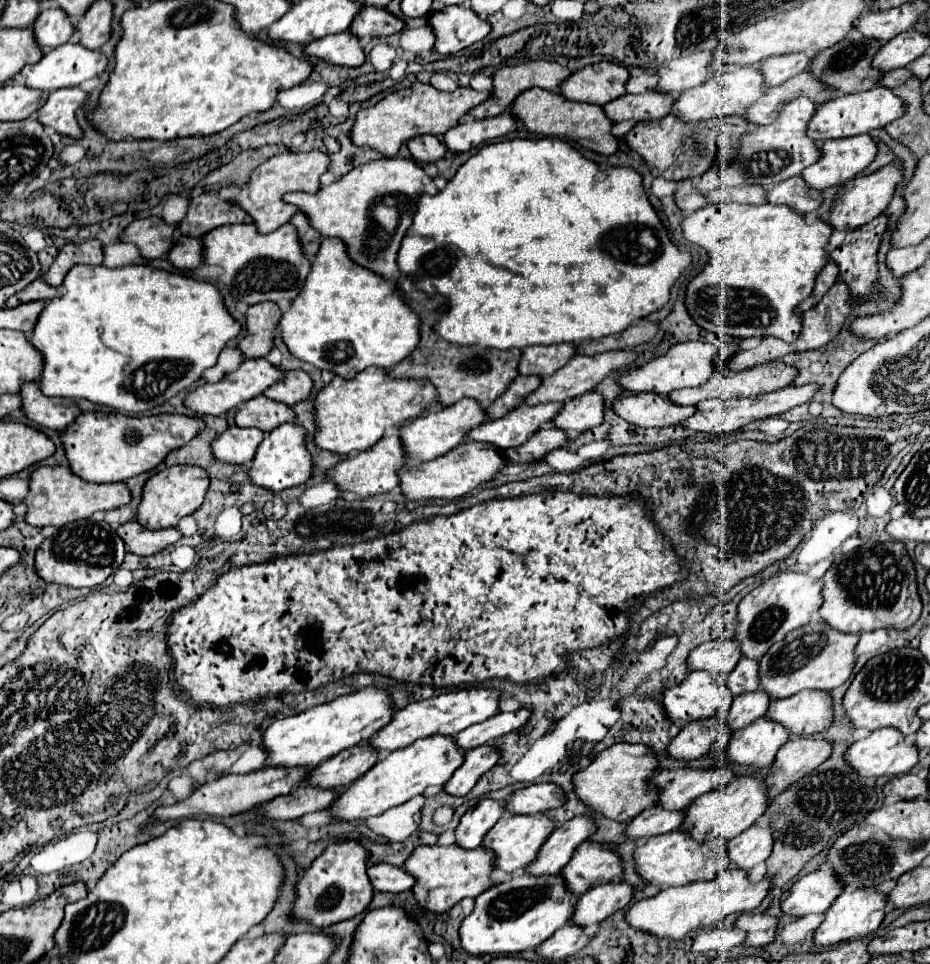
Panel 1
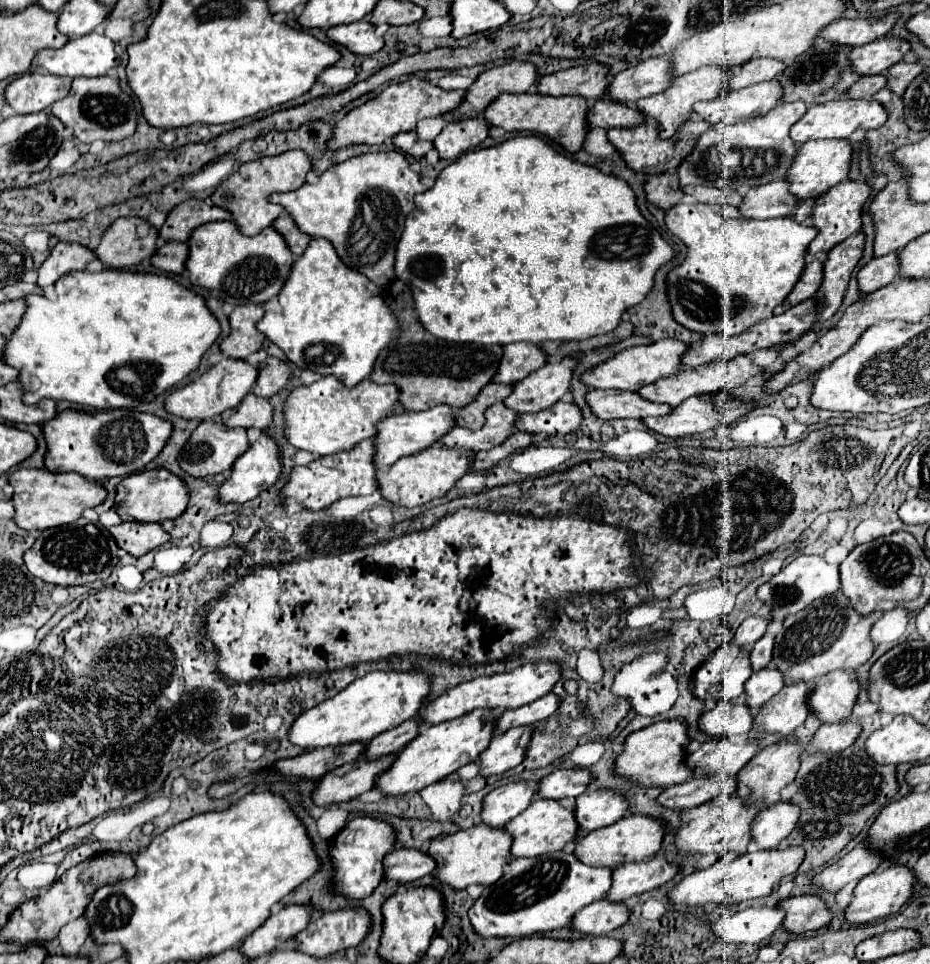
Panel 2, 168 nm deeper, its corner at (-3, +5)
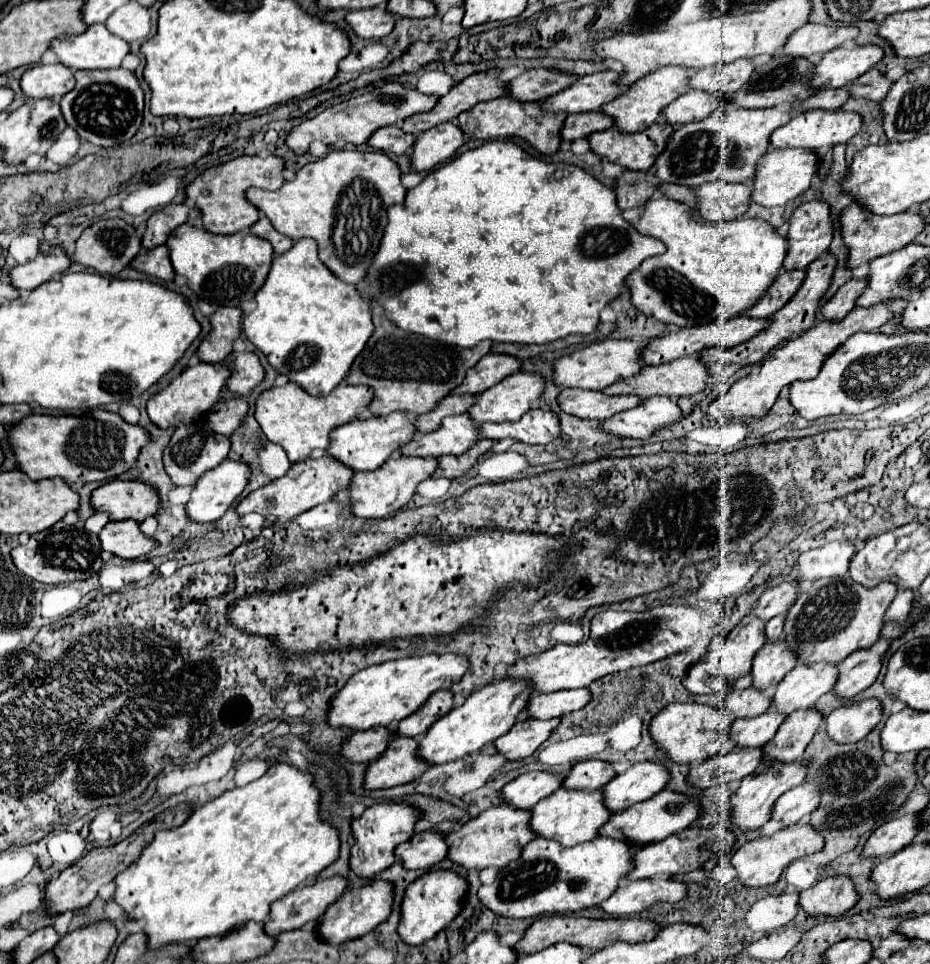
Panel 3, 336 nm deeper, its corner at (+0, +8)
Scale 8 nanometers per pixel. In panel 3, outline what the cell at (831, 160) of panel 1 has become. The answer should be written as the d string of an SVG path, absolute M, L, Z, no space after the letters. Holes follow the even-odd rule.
M769 149L763 159L759 159L759 175L753 179L751 201L763 207L785 205L791 199L805 193L817 171L817 155L803 149Z

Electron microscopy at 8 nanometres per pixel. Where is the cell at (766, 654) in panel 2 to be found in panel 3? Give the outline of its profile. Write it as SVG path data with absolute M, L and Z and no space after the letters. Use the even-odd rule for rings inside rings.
M777 615L777 617L773 617L773 619L767 621L767 625L765 625L765 635L767 635L769 641L781 637L781 633L783 633L783 623L785 623L785 615Z

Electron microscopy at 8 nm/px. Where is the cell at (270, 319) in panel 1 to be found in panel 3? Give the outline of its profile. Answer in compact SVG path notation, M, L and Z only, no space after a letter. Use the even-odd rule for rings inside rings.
M219 307L211 317L211 331L199 343L195 355L203 363L221 363L233 351L233 339L241 335L243 311L239 307Z

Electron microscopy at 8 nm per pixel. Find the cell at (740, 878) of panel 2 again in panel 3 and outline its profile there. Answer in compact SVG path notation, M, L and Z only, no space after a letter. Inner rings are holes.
M797 823L791 827L783 827L771 837L759 837L759 839L747 841L743 847L737 849L731 863L739 871L737 879L745 887L765 887L765 885L775 883L789 863L823 849L823 845L825 841L823 841L823 835L819 835L819 831L809 827L809 823Z

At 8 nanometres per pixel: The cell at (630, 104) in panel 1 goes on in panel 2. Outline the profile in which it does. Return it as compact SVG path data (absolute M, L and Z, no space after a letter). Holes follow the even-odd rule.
M600 98L588 110L590 128L630 128L646 122L634 104L610 102L610 98Z

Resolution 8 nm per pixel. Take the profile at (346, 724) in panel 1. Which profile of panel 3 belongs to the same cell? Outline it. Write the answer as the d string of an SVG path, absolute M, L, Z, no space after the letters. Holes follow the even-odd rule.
M457 653L441 655L413 655L405 659L385 661L357 671L347 685L333 697L329 709L329 723L333 727L371 729L377 725L395 727L401 719L415 713L435 691L449 689L469 669L469 659Z

